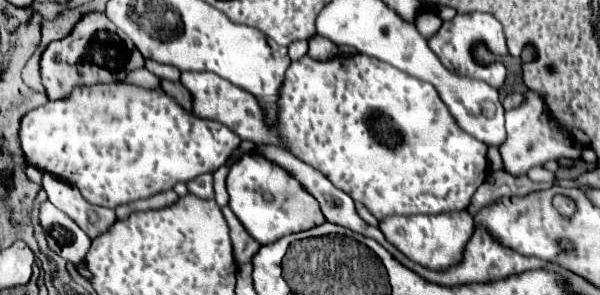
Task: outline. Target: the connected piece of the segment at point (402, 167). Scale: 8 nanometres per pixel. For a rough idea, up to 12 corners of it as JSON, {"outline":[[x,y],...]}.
{"outline":[[364,54],[292,62],[280,122],[218,74],[192,114],[282,146],[378,220],[466,210],[488,146]]}

